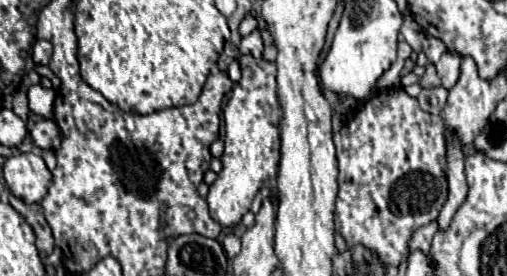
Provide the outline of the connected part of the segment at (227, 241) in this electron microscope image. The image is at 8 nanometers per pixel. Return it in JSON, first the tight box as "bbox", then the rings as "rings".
{"bbox":[223,233,241,259],"rings":[[[233,233],[227,235],[223,241],[223,247],[228,258],[233,259],[241,250],[241,240]]]}

